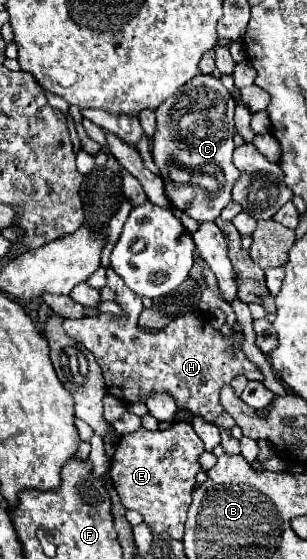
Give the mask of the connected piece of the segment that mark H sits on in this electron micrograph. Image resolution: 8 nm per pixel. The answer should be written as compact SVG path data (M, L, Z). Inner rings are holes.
M107 268L107 286L115 292L115 302L123 308L123 316L99 314L93 318L63 320L63 330L75 342L93 352L103 370L107 392L125 404L147 402L151 394L169 394L179 410L189 410L207 422L215 422L223 412L219 404L219 390L235 376L245 374L249 380L257 378L255 366L241 354L239 336L223 338L205 314L189 312L171 320L163 330L143 330L137 324L141 314L141 298L125 286L125 282ZM237 344L237 358L229 358L225 350Z

